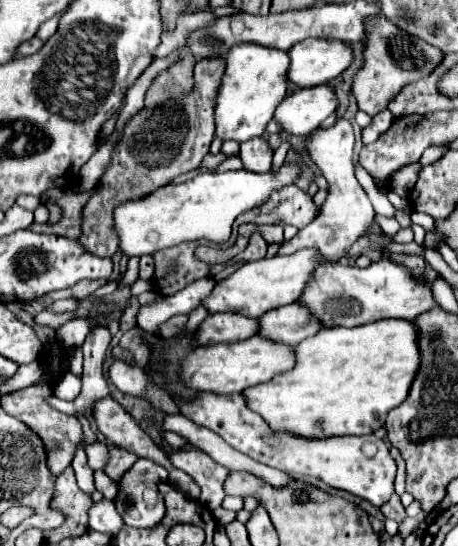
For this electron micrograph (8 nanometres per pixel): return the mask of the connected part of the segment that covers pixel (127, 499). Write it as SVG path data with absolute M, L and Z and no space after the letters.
M137 459L135 465L123 473L123 477L117 483L119 491L117 491L115 507L129 527L151 527L163 519L165 503L163 503L163 495L159 493L157 485L163 483L165 479L167 479L167 469L147 459Z

